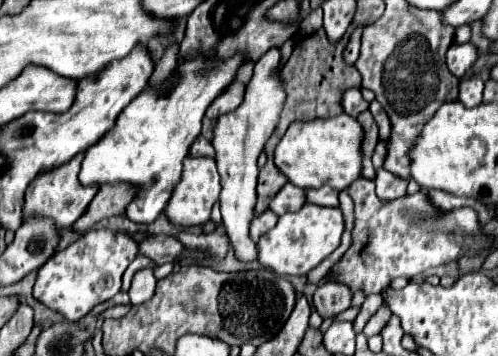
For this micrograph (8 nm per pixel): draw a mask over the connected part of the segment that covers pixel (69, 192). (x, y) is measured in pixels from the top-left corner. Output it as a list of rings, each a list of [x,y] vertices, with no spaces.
[[[79,153],[69,163],[61,165],[57,169],[39,173],[39,177],[35,177],[29,183],[27,193],[25,193],[23,219],[29,219],[29,217],[49,217],[49,219],[55,221],[57,229],[63,229],[63,227],[71,227],[83,215],[83,211],[87,209],[87,205],[91,203],[91,199],[97,193],[97,185],[83,187],[77,181],[77,173],[79,173],[79,167],[81,167],[81,157],[83,157],[83,153]]]

